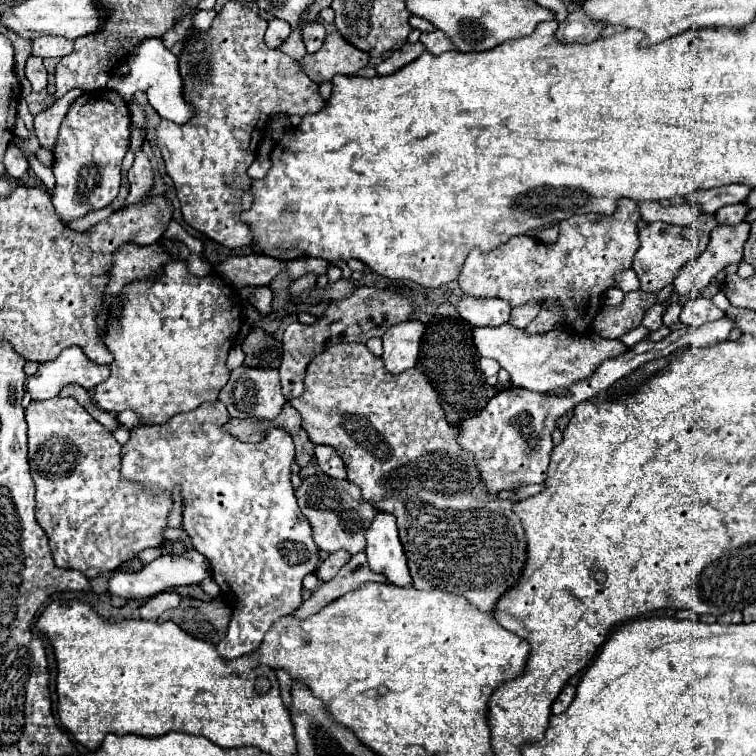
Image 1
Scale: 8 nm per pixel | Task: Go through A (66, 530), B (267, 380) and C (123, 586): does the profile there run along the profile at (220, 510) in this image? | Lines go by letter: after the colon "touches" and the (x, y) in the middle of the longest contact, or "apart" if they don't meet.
A: touches (132, 481)
B: touches (225, 407)
C: touches (206, 559)

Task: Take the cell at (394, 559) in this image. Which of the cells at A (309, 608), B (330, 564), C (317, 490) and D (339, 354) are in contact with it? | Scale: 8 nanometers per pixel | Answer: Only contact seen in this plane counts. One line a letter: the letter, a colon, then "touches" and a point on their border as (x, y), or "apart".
A: touches (372, 569)
B: apart
C: touches (367, 529)
D: touches (400, 541)

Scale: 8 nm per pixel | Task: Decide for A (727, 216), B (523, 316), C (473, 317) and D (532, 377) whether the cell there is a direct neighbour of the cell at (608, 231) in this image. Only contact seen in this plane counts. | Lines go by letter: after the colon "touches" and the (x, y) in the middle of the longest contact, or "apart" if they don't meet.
A: apart
B: touches (528, 303)
C: touches (490, 298)
D: touches (574, 333)

